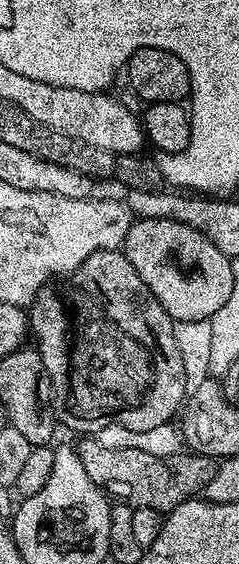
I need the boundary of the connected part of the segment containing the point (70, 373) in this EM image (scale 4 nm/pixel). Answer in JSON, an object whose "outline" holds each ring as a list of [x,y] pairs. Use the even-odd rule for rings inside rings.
{"outline":[[[116,249],[95,251],[95,255],[87,258],[74,273],[54,279],[48,285],[44,285],[37,292],[37,297],[32,305],[28,306],[27,312],[32,336],[34,338],[37,336],[37,342],[35,342],[37,354],[43,359],[43,367],[47,367],[49,385],[53,389],[53,412],[60,424],[62,421],[67,428],[81,433],[77,435],[96,435],[100,429],[112,424],[122,425],[131,431],[151,431],[151,427],[168,425],[178,416],[179,410],[187,400],[187,382],[183,371],[181,352],[173,338],[175,322],[167,315],[163,303],[159,303],[159,299],[155,299],[155,295],[147,287],[147,283],[143,283],[143,279],[139,279],[139,271],[135,271],[135,267],[131,267],[124,252]]]}

